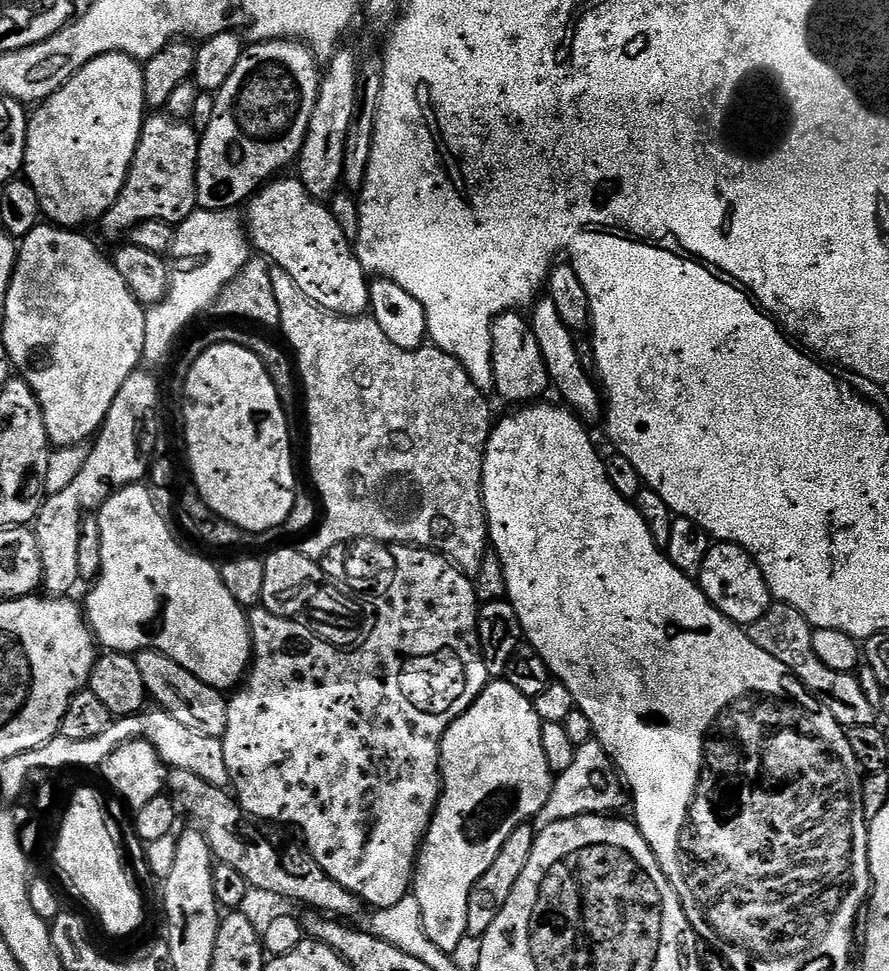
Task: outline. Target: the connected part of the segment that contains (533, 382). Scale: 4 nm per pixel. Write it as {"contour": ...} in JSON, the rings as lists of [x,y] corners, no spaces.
{"contour":[[[523,311],[504,312],[492,323],[492,382],[508,406],[527,406],[539,401],[550,388],[546,362],[535,338],[531,319]]]}

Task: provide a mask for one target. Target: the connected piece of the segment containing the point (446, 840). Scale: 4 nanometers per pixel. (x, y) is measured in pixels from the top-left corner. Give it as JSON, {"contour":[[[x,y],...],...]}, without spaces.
{"contour":[[[503,678],[488,683],[480,691],[480,696],[448,725],[440,737],[438,776],[442,787],[414,865],[414,895],[421,907],[422,926],[426,934],[444,952],[453,953],[462,938],[468,935],[466,906],[470,902],[474,882],[478,882],[496,855],[504,849],[506,841],[517,831],[516,827],[527,816],[537,815],[538,796],[536,800],[532,763],[541,748],[542,721],[536,713],[535,703],[526,694],[514,690],[514,686]]]}

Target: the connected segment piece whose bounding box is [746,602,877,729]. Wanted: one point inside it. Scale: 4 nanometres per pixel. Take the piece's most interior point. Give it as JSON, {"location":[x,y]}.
{"location":[784,633]}

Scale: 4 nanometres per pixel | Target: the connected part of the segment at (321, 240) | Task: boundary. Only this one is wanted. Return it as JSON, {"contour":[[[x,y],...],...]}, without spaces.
{"contour":[[[276,178],[265,184],[251,200],[247,201],[246,231],[255,251],[267,257],[275,267],[286,270],[286,274],[290,274],[290,278],[298,282],[298,290],[302,290],[302,294],[306,294],[306,298],[310,298],[320,308],[325,308],[335,316],[365,315],[370,308],[368,303],[370,276],[364,271],[364,265],[354,244],[347,240],[342,227],[338,226],[331,207],[319,199],[313,199],[299,178],[280,179],[284,178]]]}

